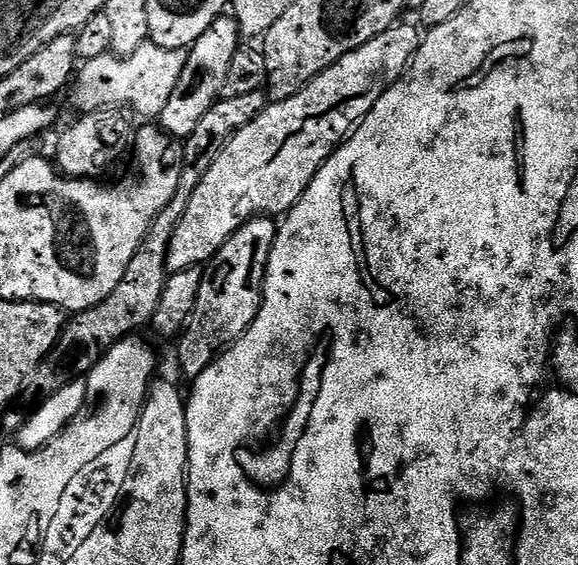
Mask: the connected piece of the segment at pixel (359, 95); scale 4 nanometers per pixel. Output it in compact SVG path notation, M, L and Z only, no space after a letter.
M400 21L385 33L373 37L373 41L361 45L353 53L345 53L345 57L341 57L341 61L329 65L329 69L325 69L320 75L313 77L313 81L309 81L309 85L305 85L305 89L301 89L301 93L297 93L293 97L289 97L280 103L272 102L261 113L261 117L249 121L249 125L245 125L245 129L238 131L238 133L227 142L225 149L221 149L217 161L213 161L213 165L209 165L209 173L205 173L205 177L201 177L201 185L197 185L197 189L193 189L193 197L189 197L189 205L185 205L185 217L181 217L181 221L177 221L177 229L169 241L169 249L167 250L168 272L189 269L190 267L203 267L211 262L211 258L221 249L221 245L225 245L225 241L229 241L229 237L233 237L233 233L237 229L245 226L250 219L256 218L256 216L282 217L291 210L292 205L301 197L301 193L305 193L305 189L313 181L313 177L319 172L321 165L325 165L328 157L342 145L344 139L351 134L352 130L358 127L360 121L369 113L369 109L373 109L373 105L377 105L377 101L381 96L383 96L402 75L407 74L407 64L410 63L411 59L417 53L419 40L421 38L420 28L416 26L414 22L412 23L413 24Z

